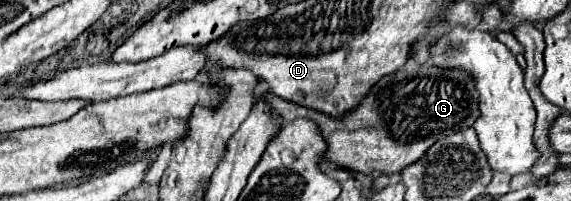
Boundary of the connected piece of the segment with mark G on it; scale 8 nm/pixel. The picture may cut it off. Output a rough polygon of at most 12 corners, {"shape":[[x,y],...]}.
{"shape":[[406,63],[338,121],[276,95],[316,121],[326,159],[400,175],[472,127],[466,71]]}

